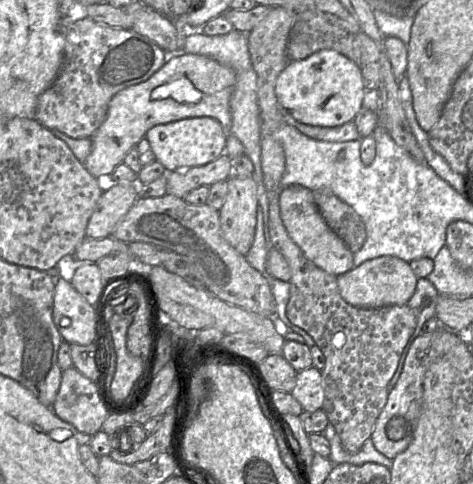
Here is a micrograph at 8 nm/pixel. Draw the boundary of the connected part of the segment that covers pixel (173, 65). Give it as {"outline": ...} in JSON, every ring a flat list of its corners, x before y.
{"outline":[[170,54,164,65,146,81,129,86,111,99,106,119,91,136,92,149,84,167,94,177,111,175,114,169,123,162,126,154,145,137,146,132,159,124,166,124,194,117,211,117,222,126,226,137,231,135,230,99,236,83,235,72,219,62,197,54]]}

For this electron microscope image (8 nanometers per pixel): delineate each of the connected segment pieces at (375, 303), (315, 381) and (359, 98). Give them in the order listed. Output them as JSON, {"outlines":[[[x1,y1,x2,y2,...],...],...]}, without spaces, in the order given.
{"outlines":[[[380,256,338,276,341,297,357,308,380,308,390,305,407,305,415,293,418,278,410,263,395,256]],[[310,366,296,374,296,384,290,392,301,404,303,411,316,411,322,408,324,388,320,370]],[[320,50,309,57,289,61,275,82,281,109,296,121,311,126,338,127,353,121,362,108,365,95,362,72,358,65,332,50]]]}

